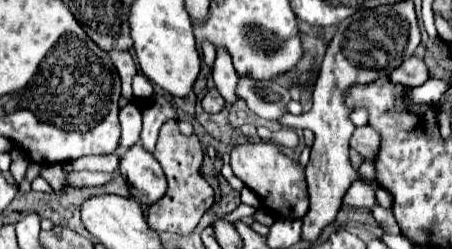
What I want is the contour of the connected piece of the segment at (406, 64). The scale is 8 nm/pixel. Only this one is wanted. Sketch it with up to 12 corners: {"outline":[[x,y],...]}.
{"outline":[[406,58],[388,80],[414,88],[428,80],[420,58]]}

